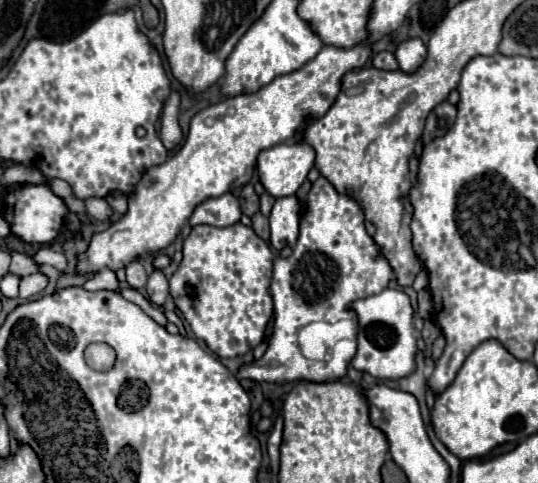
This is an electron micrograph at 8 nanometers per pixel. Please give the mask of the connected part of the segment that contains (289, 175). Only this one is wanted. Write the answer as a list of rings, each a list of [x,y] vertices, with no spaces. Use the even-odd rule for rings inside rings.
[[[278,144],[262,150],[256,160],[262,186],[274,198],[292,196],[306,180],[314,164],[314,150],[308,144]]]

